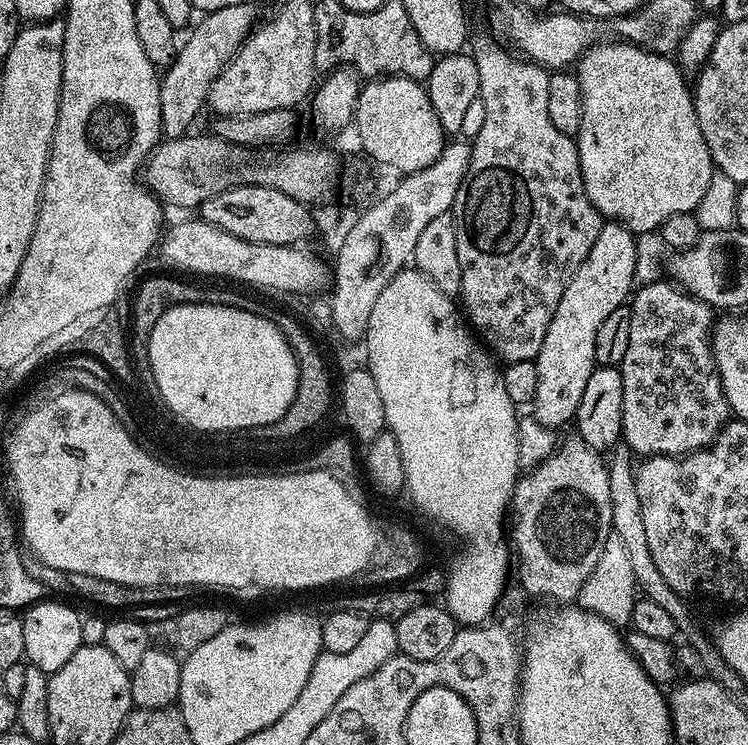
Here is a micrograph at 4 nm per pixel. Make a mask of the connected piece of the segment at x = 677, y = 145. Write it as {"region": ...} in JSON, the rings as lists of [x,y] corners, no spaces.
{"region":[[[597,42],[584,51],[574,68],[576,81],[580,83],[580,131],[576,133],[576,149],[582,166],[582,182],[586,186],[586,194],[590,202],[598,211],[601,217],[617,224],[623,224],[634,234],[640,232],[654,232],[660,225],[670,218],[670,214],[686,214],[695,212],[697,206],[702,202],[706,190],[710,186],[714,175],[712,155],[706,146],[706,138],[702,138],[702,130],[698,126],[698,114],[694,110],[692,101],[693,89],[684,82],[685,73],[675,59],[659,56],[648,52],[627,42],[615,42],[616,44],[604,44]]]}

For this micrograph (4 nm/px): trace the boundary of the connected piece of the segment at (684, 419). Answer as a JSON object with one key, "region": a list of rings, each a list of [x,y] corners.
{"region":[[[664,278],[635,289],[630,300],[630,343],[618,367],[622,374],[622,440],[637,457],[698,452],[715,442],[720,429],[728,423],[730,409],[712,353],[712,312],[713,305]]]}

